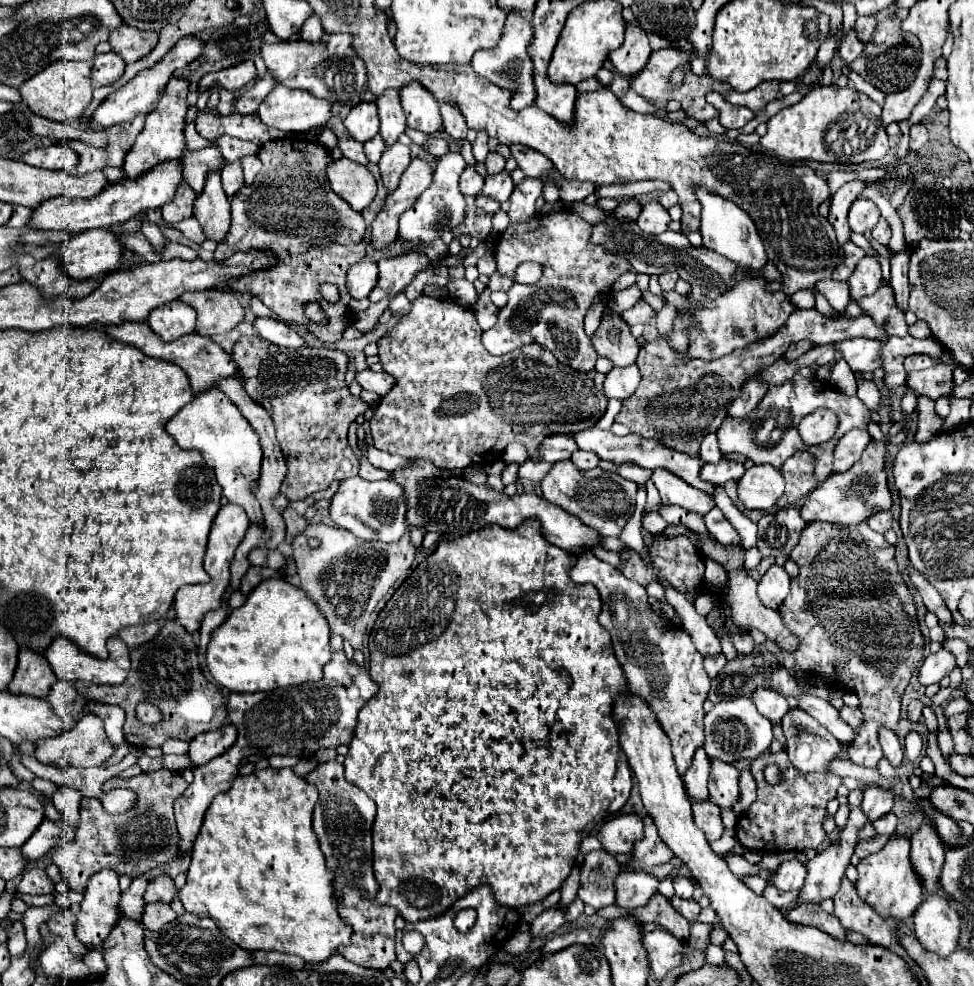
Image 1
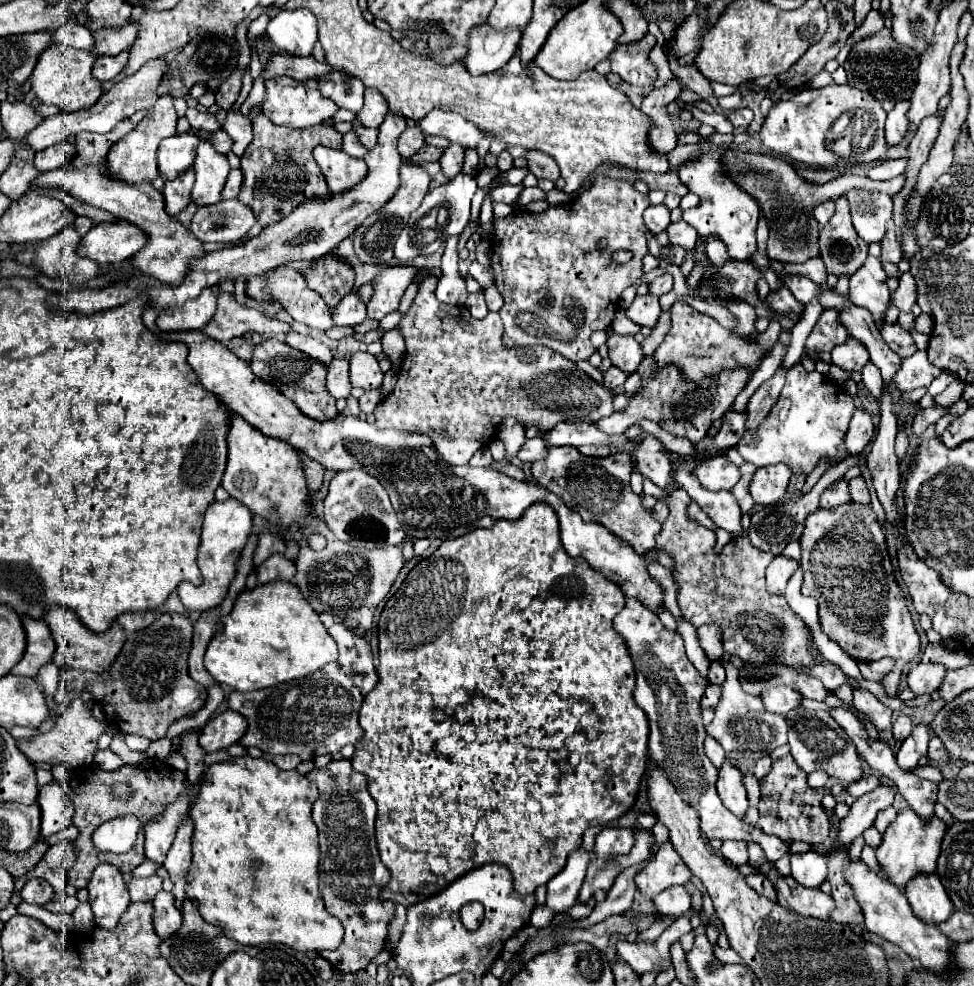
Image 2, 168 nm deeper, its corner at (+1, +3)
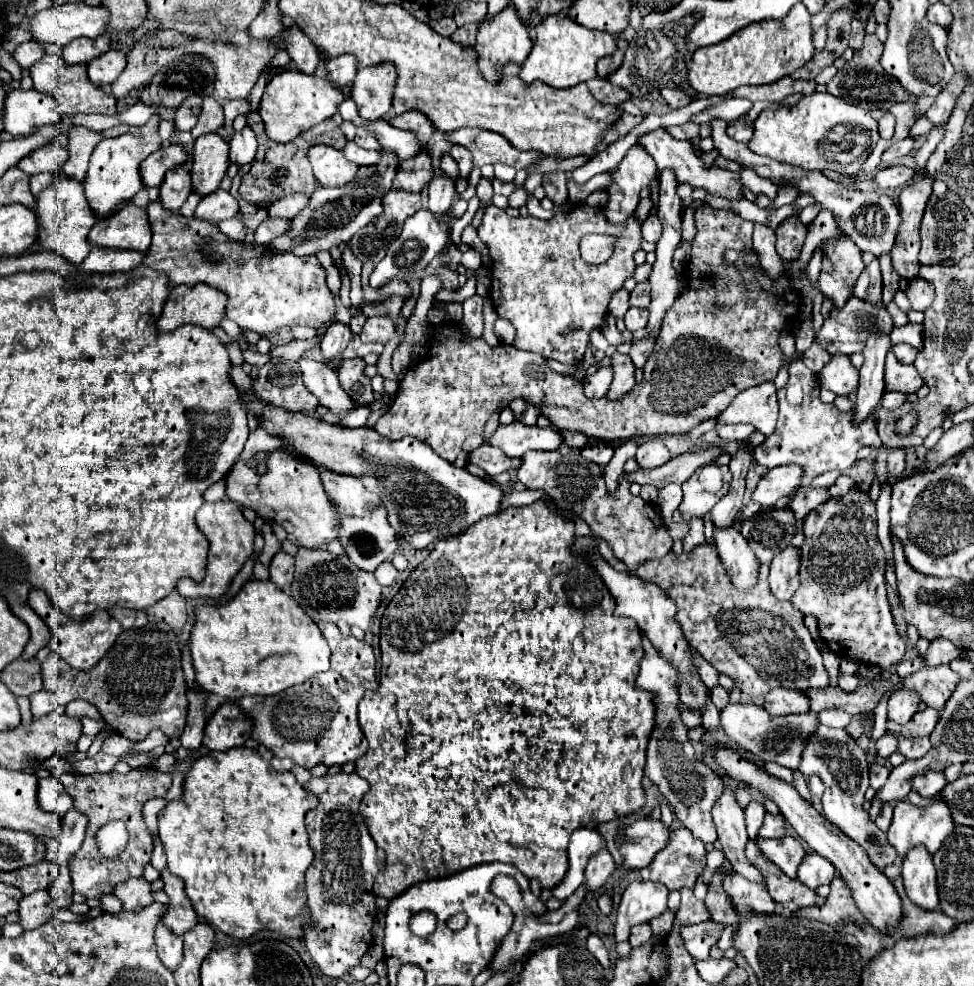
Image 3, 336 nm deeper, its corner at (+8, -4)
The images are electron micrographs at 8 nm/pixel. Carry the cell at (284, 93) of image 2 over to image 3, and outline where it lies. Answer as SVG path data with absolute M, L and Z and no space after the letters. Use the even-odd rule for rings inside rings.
M282 70L270 78L266 84L262 102L260 102L260 116L266 126L266 134L276 142L290 142L300 132L310 130L312 126L324 122L326 118L334 116L338 112L338 104L346 96L332 86L328 80L314 76L314 74L302 74L298 70Z

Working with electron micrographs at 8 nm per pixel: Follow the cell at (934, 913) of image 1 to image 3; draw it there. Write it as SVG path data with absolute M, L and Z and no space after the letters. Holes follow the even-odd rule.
M910 848L902 864L902 880L908 898L924 910L938 908L938 882L932 856L926 848Z

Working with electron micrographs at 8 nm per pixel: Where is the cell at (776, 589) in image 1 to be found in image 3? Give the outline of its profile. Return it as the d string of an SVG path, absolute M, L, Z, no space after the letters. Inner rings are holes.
M788 546L782 554L778 554L770 564L770 590L778 600L790 600L800 586L798 578L800 570L800 550Z

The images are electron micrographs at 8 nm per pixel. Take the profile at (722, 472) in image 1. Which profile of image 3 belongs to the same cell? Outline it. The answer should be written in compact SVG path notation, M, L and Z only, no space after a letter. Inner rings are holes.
M706 464L694 472L690 480L682 484L684 488L684 498L680 504L680 514L684 522L692 522L696 518L704 518L714 504L726 496L730 488L730 468L728 466L716 466L716 464Z

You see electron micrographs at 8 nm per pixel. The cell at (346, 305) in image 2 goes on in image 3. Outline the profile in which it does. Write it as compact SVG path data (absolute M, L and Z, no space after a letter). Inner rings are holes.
M334 322L326 334L322 336L322 342L320 342L320 352L324 356L324 362L328 368L336 370L338 368L338 362L340 362L340 356L342 352L346 350L348 342L352 338L352 332L348 326L340 324L340 322Z

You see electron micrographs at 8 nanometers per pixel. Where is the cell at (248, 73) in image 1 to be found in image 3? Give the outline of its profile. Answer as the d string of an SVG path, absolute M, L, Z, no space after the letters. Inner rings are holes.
M204 98L202 112L198 114L198 122L192 128L192 138L198 138L202 132L214 132L214 130L222 128L222 124L224 124L222 106L212 98Z

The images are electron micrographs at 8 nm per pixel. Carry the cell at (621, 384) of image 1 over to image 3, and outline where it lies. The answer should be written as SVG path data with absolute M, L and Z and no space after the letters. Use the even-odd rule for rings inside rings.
M602 366L584 380L584 392L588 398L604 398L612 384L612 368Z

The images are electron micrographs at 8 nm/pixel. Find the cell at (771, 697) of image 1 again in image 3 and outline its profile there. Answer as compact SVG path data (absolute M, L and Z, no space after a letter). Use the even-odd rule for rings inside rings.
M772 688L764 696L764 708L772 716L786 716L796 712L808 712L810 710L810 698L806 692L790 692L784 688Z

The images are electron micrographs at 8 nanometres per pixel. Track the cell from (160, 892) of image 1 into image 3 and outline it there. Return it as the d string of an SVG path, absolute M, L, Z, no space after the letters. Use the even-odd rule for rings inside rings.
M144 878L124 880L122 884L118 884L114 888L112 894L122 902L124 910L134 910L134 912L138 912L138 910L142 910L154 902L150 882Z

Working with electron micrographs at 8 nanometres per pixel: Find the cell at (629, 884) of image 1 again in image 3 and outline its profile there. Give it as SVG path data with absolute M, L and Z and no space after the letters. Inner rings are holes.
M686 828L670 832L670 844L658 852L648 868L642 868L642 878L662 882L668 890L680 890L684 886L694 888L698 876L706 870L704 844L686 832Z

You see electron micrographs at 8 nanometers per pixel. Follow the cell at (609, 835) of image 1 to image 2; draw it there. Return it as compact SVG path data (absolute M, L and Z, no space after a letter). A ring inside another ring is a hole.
M605 827L595 839L595 857L617 857L629 853L635 841L635 829Z

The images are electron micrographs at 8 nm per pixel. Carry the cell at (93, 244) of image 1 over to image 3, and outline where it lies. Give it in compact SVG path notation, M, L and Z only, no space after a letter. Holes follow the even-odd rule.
M128 204L118 214L98 220L98 224L90 230L88 242L92 246L110 246L110 248L126 248L146 252L150 248L152 232L146 216L146 208Z

